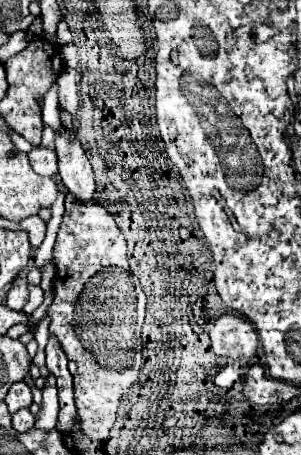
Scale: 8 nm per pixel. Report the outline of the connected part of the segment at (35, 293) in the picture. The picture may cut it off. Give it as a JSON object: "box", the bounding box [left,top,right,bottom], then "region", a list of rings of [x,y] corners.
{"box":[24,286,44,314],"region":[[[28,286],[30,290],[30,302],[24,306],[24,314],[32,314],[44,300],[44,292],[40,286]]]}

